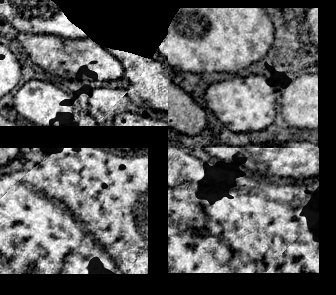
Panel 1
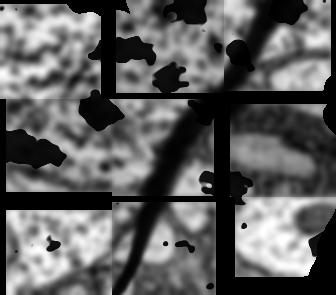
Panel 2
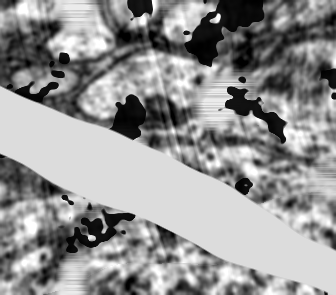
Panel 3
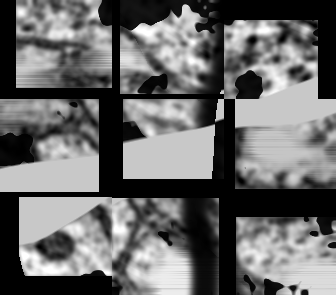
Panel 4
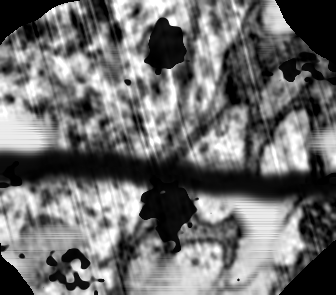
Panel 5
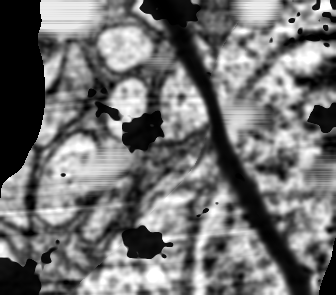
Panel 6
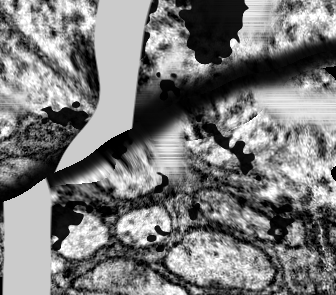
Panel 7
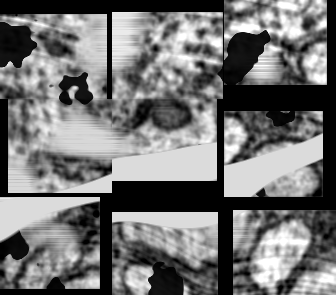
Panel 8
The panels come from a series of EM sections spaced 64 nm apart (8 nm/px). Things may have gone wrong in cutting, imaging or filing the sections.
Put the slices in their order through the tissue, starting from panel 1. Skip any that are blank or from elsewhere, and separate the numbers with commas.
1, 2, 4, 5, 6, 7, 3, 8

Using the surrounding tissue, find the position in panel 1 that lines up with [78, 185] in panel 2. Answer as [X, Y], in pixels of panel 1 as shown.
[60, 208]

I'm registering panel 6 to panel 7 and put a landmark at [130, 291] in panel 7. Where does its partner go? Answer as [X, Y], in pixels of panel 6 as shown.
[56, 92]

